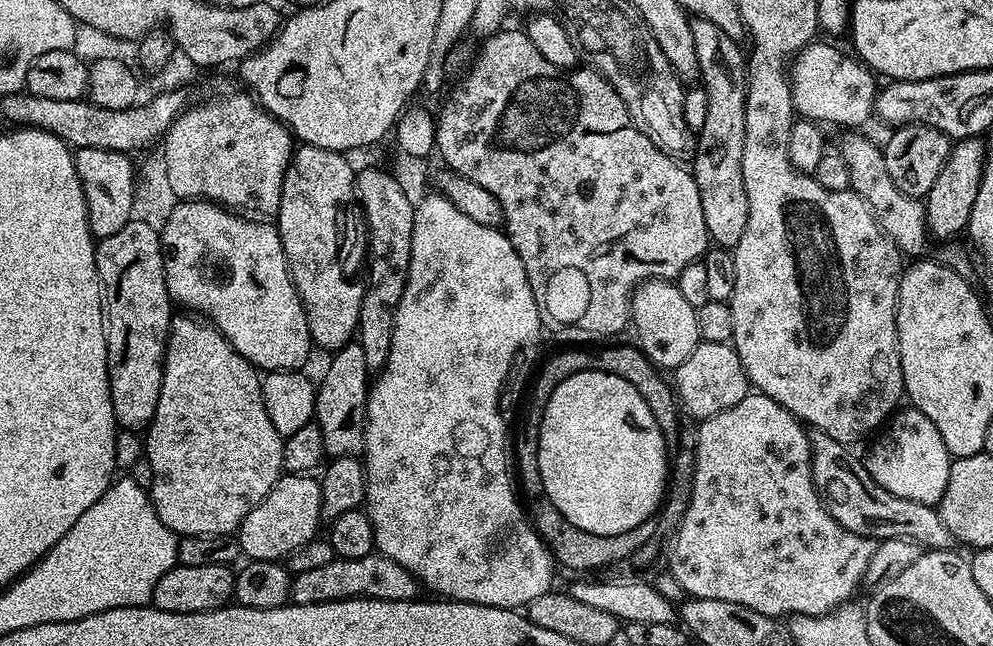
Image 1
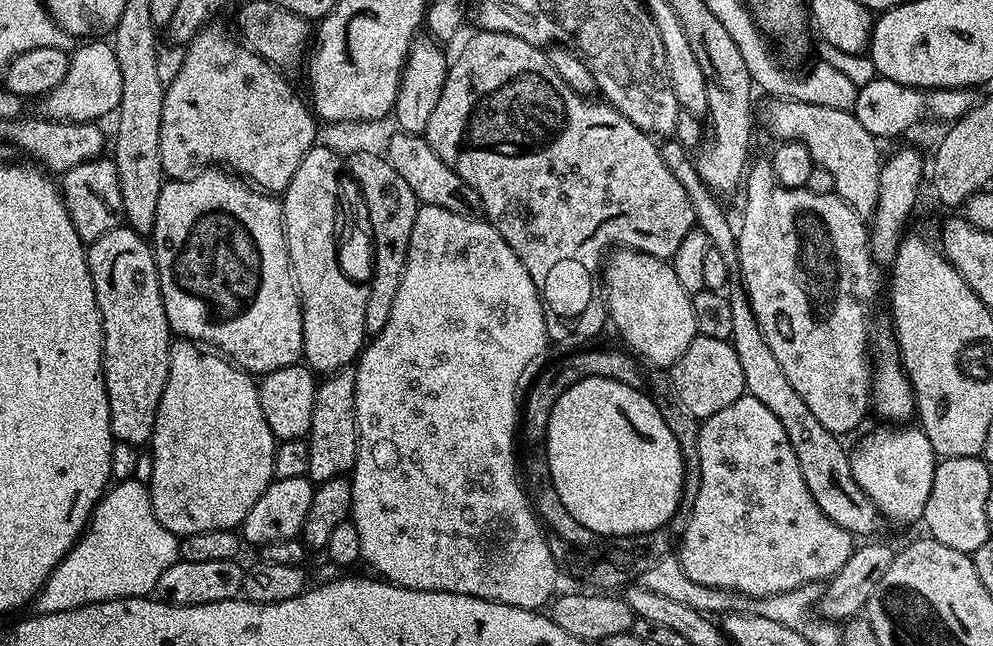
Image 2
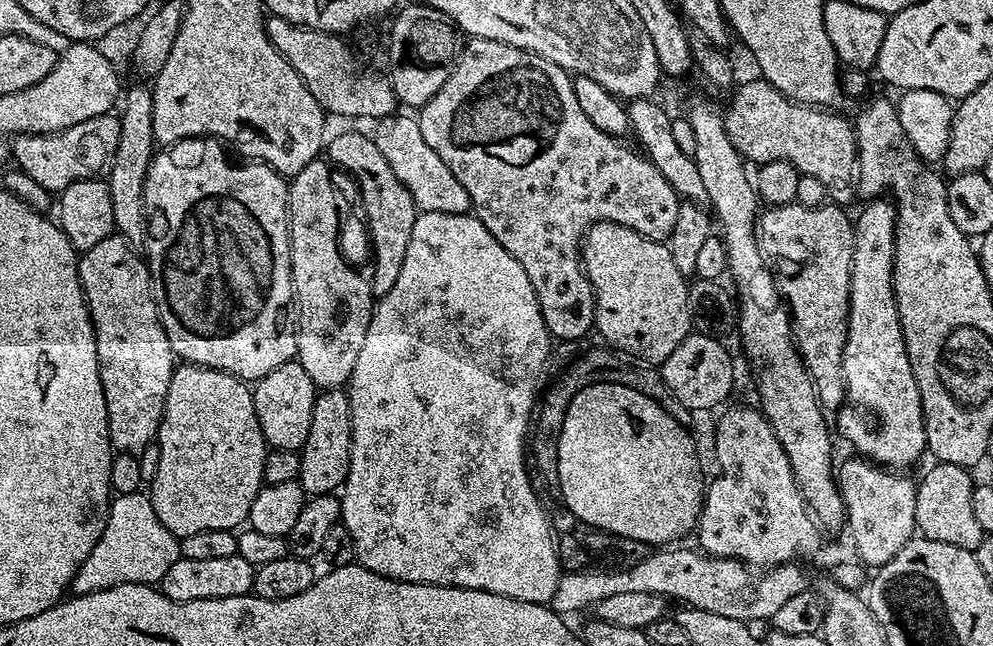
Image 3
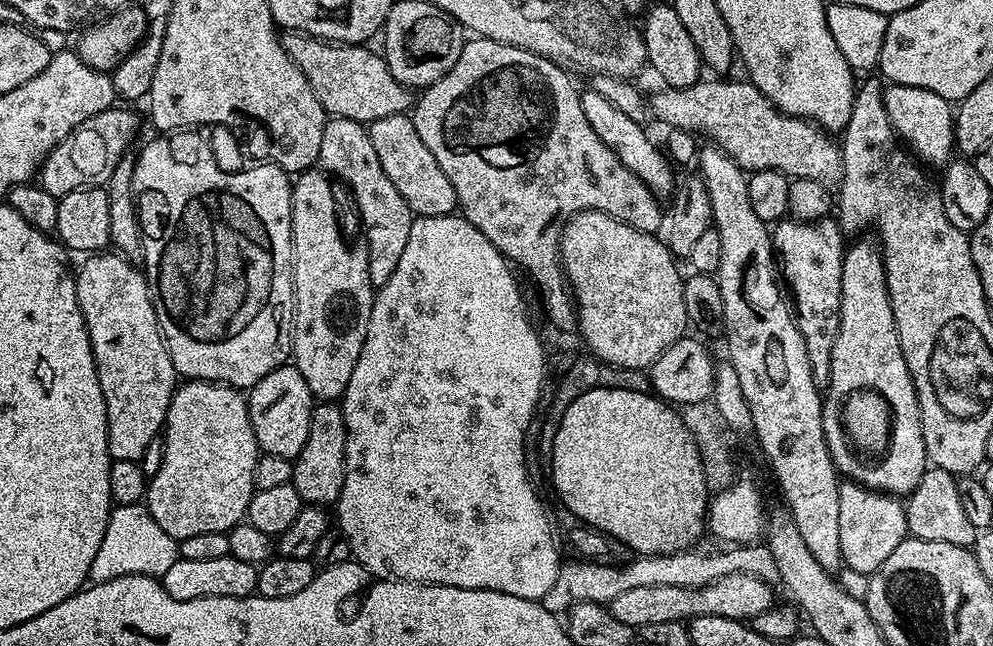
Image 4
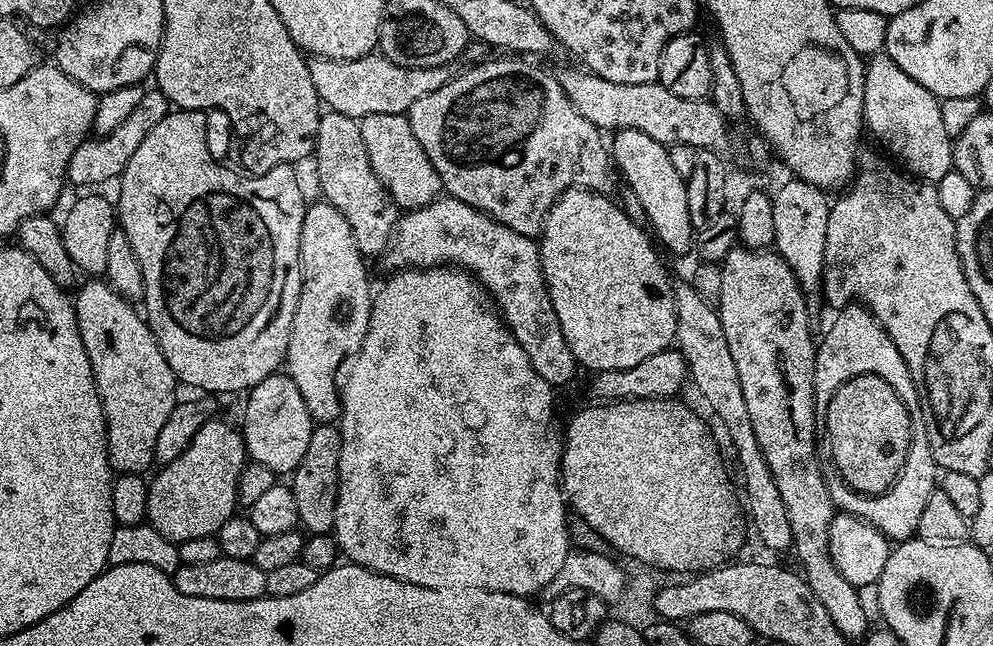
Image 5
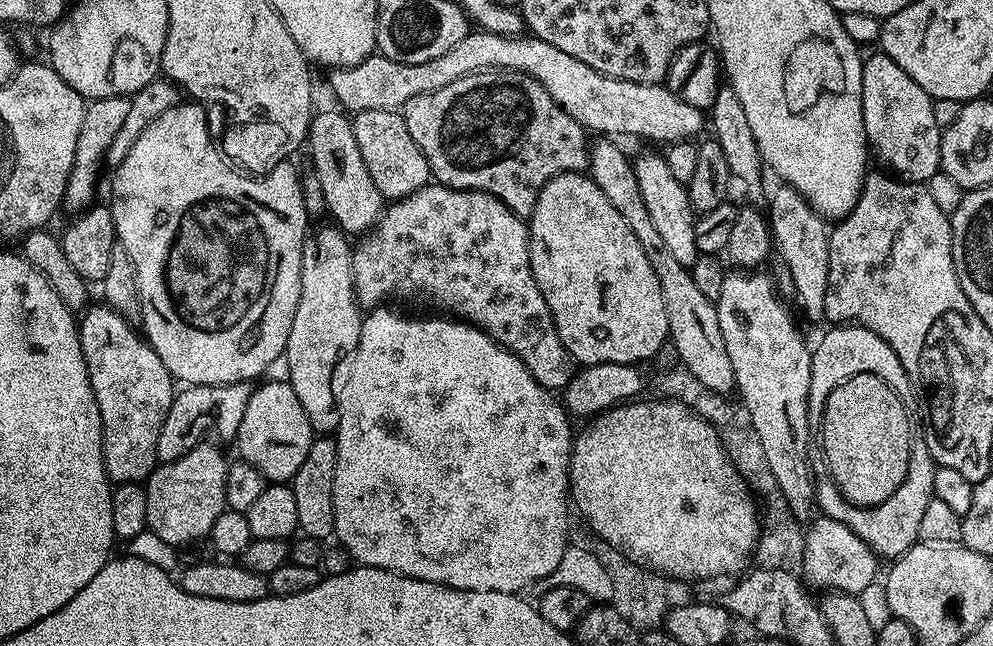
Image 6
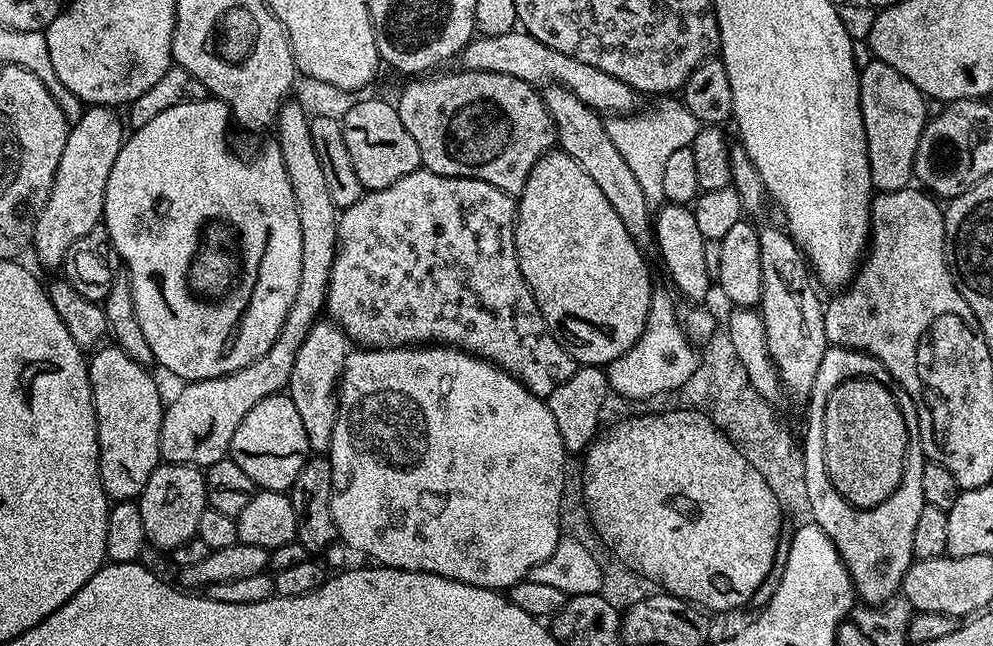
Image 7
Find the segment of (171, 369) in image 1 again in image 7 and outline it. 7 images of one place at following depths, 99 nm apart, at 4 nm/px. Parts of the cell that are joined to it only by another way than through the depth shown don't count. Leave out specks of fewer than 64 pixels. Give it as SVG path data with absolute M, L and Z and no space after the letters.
M161 462L150 474L150 482L138 498L142 526L146 526L147 543L161 550L182 546L182 542L193 539L198 530L198 518L202 518L208 507L204 472L194 464L166 464Z

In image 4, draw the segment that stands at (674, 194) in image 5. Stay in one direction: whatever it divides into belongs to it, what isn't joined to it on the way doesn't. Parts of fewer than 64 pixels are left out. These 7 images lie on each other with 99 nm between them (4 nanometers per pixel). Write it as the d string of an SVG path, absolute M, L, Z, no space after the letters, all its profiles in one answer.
M593 90L581 91L580 101L582 102L582 114L586 114L590 126L594 126L594 134L598 134L598 138L602 138L602 142L606 142L606 146L615 150L616 157L647 186L649 191L660 198L668 195L671 197L674 192L673 165L657 143L647 135L645 125L639 119L624 114L606 97Z

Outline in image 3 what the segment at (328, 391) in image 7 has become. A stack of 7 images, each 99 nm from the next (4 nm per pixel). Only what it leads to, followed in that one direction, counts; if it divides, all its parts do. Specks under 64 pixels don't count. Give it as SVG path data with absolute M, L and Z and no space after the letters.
M317 158L302 166L288 184L292 290L298 313L295 359L320 390L347 385L374 309L372 288L364 288L364 284L340 264L340 256L336 256L336 204L332 204L332 184L328 184L328 175L333 170L327 159Z

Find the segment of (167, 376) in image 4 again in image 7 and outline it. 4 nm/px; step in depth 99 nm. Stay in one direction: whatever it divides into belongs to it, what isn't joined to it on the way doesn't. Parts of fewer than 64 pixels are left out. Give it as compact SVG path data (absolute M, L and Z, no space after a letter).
M117 346L97 347L88 360L88 377L92 387L92 405L96 411L96 433L100 451L100 477L104 493L109 501L135 501L142 494L150 474L161 464L160 431L164 417L165 401L160 401L160 388L149 369L134 361L128 353Z

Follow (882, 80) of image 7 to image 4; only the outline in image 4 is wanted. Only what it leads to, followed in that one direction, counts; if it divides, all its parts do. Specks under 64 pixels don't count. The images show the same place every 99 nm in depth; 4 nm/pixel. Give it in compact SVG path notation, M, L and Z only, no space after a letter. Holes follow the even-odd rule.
M905 84L889 85L885 92L884 106L887 108L893 131L903 140L910 142L913 153L923 162L947 165L953 157L956 148L954 112L951 103L933 91L920 87L908 87ZM890 87L890 88L888 88ZM919 156L921 157L919 157ZM926 161L926 162L925 162Z

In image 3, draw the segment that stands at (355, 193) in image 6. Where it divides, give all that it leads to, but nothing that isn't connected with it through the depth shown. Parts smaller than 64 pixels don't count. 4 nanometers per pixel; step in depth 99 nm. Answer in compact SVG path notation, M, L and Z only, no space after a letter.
M344 132L333 140L331 137L326 144L326 156L337 169L352 177L358 192L360 188L360 200L364 203L362 216L368 226L370 256L374 261L370 272L372 295L381 298L391 290L394 282L398 282L398 274L402 271L402 258L406 258L406 246L410 246L410 234L414 231L414 222L418 215L416 203L414 198L410 198L410 190L406 190L406 186L398 182L394 170L390 170L390 162L382 158L382 150L378 150L371 135Z

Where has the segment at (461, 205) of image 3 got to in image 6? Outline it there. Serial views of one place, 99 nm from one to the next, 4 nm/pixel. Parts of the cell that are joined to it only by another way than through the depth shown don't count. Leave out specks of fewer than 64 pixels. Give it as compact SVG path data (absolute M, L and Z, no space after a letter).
M362 110L351 117L354 138L358 142L358 151L362 154L362 162L366 162L366 170L370 172L370 178L374 178L374 186L378 186L381 196L389 201L397 200L402 196L408 196L411 192L423 188L429 183L430 173L428 163L418 150L418 142L410 138L410 130L406 130L406 122L399 111L390 110Z

